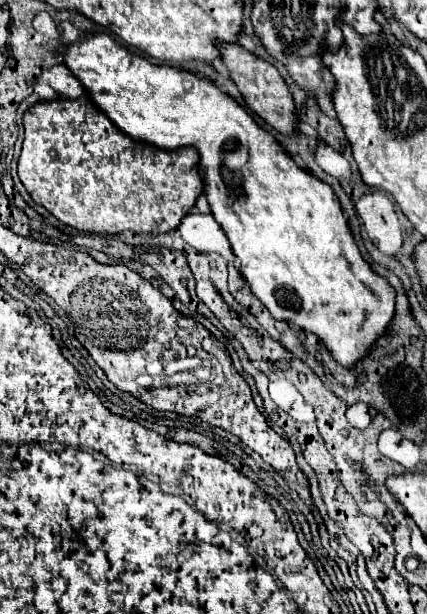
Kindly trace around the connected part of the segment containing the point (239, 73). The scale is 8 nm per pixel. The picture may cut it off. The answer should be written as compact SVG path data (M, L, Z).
M239 44L219 46L219 52L221 52L223 64L229 70L231 80L235 82L235 86L243 94L243 100L249 106L249 110L253 114L257 114L259 118L263 118L269 126L273 126L281 134L295 132L297 126L295 126L295 104L293 104L293 96L291 96L285 80L277 72L277 68L273 64L269 64L267 60L261 60L255 54L247 52Z

